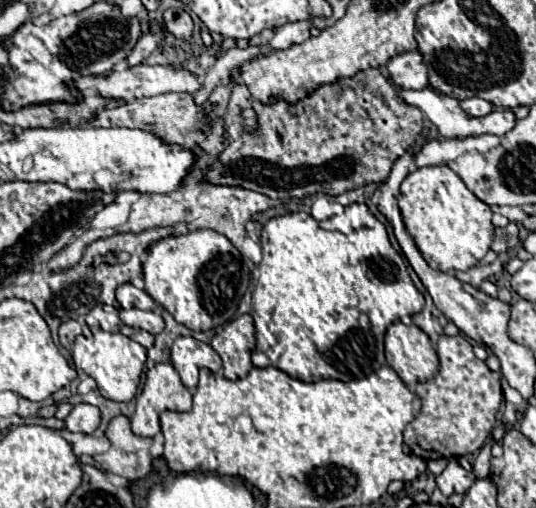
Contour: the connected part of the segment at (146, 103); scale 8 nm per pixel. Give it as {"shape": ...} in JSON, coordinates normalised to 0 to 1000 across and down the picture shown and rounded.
{"shape":[[[302,183],[291,191],[265,191],[250,195],[228,207],[216,207],[209,215],[194,211],[187,222],[175,222],[164,238],[168,250],[235,250],[235,254],[265,254],[276,262],[287,262],[291,270],[302,270],[302,278],[317,278],[317,285],[340,285],[340,289],[362,289],[362,281],[373,281],[384,266],[373,258],[377,250],[377,211],[362,207],[358,191],[351,183]]]}

